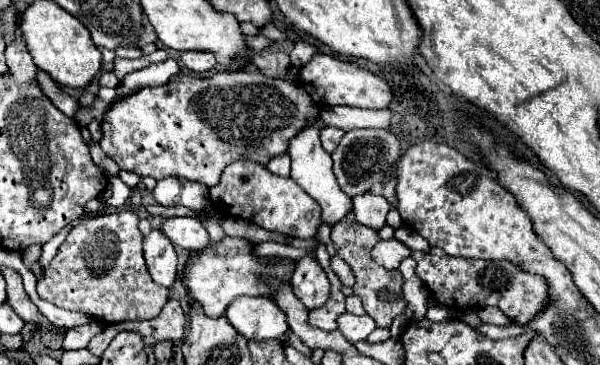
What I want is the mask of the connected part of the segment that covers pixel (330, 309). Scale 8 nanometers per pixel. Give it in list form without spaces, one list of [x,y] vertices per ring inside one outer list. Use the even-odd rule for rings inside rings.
[[[328,268],[326,274],[328,274],[330,284],[332,284],[330,298],[328,298],[328,302],[324,306],[308,312],[308,324],[316,326],[316,328],[322,328],[322,330],[336,330],[336,316],[346,310],[344,308],[344,294],[340,292],[342,284],[336,278],[336,274],[332,272],[332,268]]]

